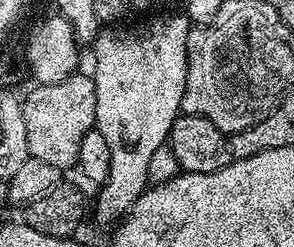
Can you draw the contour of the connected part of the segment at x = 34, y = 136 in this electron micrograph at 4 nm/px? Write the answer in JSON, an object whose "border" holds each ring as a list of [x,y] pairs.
{"border":[[[83,72],[71,74],[57,82],[37,85],[36,90],[23,99],[26,122],[26,144],[31,157],[50,164],[59,172],[67,166],[76,166],[78,148],[82,148],[82,136],[94,129],[96,124],[96,79]]]}

